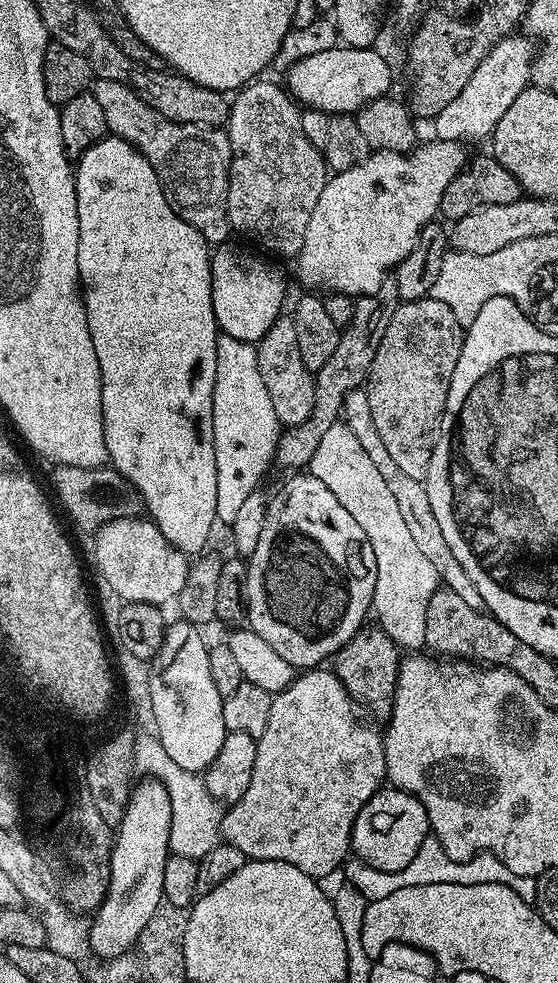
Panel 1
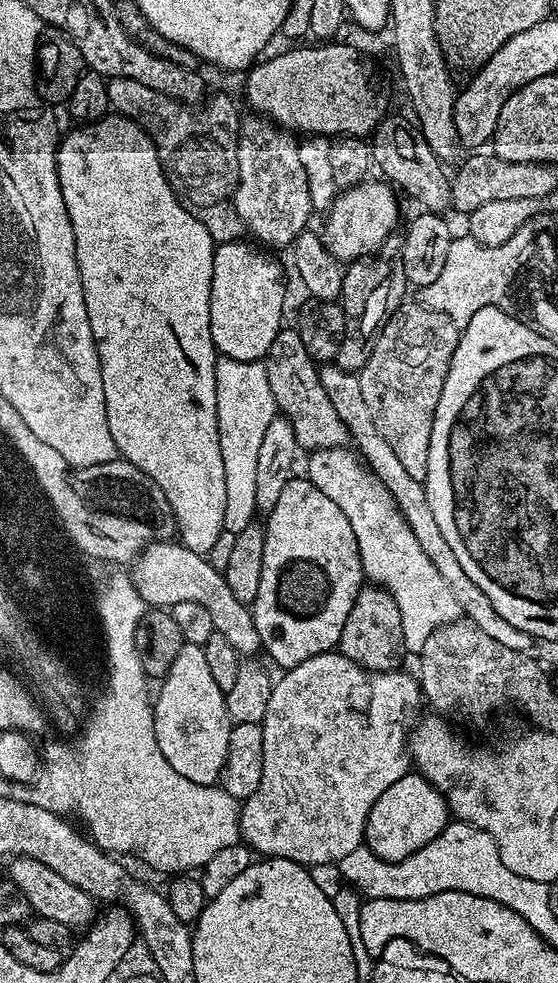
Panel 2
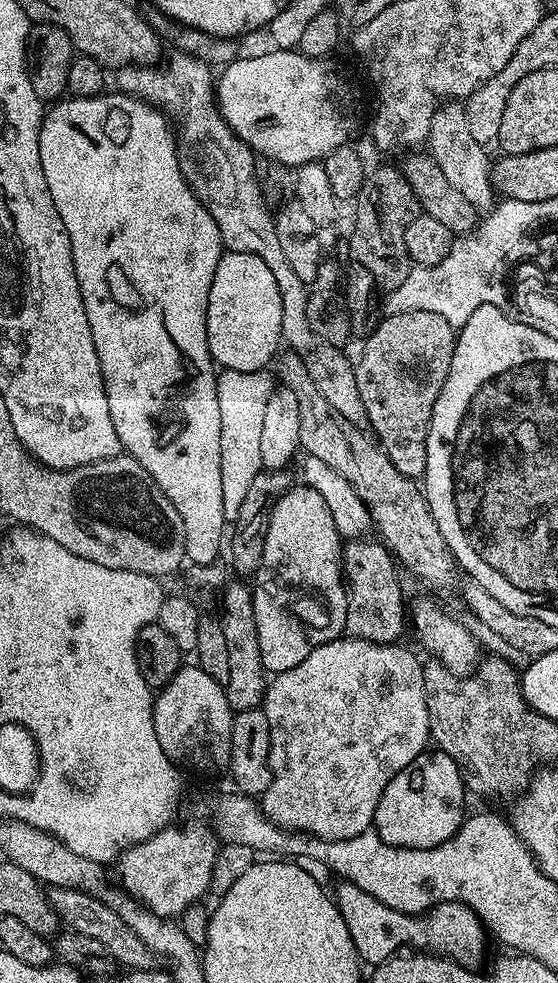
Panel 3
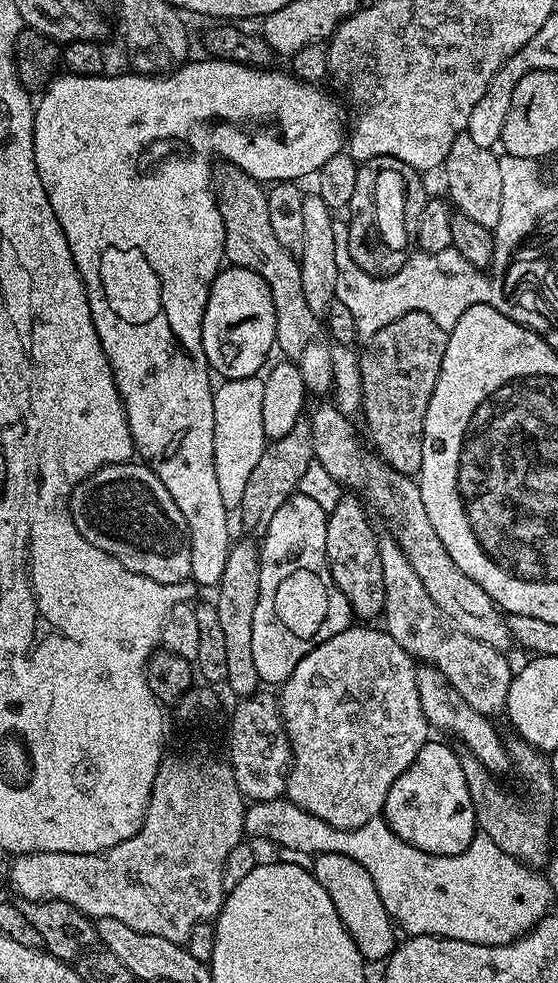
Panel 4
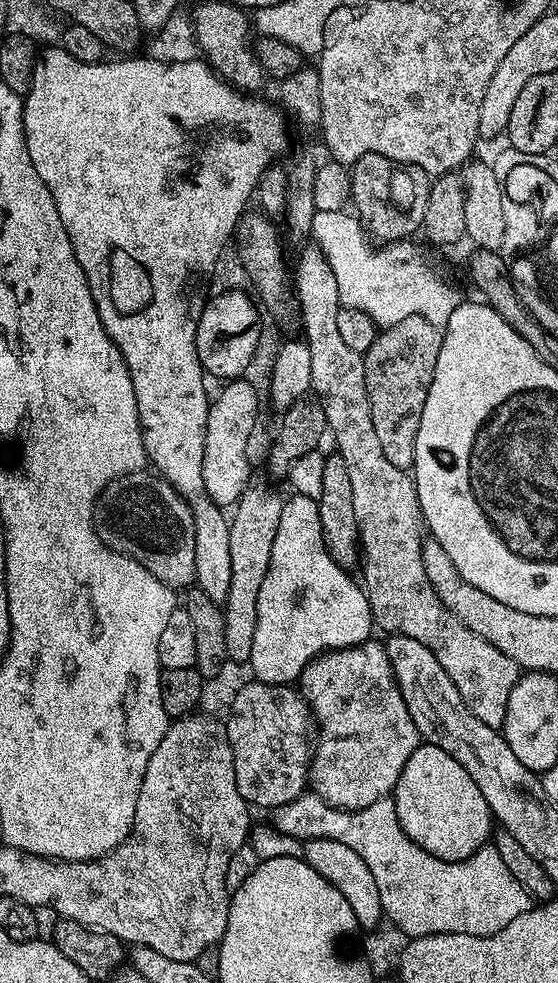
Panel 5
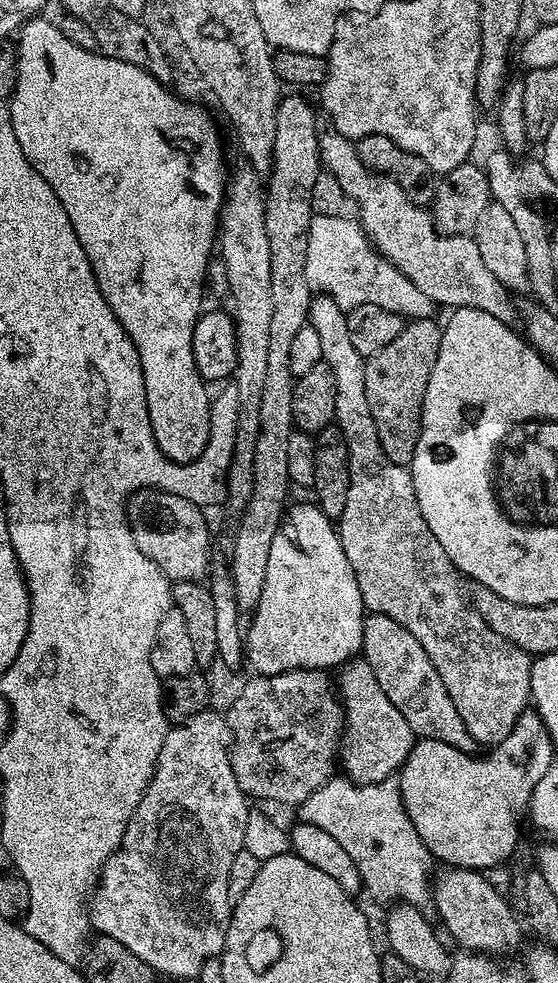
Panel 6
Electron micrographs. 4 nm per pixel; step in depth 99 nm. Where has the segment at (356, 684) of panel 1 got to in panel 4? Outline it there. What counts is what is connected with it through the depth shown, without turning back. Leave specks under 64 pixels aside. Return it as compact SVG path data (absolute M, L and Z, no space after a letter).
M356 494L341 495L338 506L328 513L326 522L326 558L334 582L352 607L353 617L368 622L371 616L379 617L384 611L382 586L382 558L378 554L378 532L368 521L369 513Z

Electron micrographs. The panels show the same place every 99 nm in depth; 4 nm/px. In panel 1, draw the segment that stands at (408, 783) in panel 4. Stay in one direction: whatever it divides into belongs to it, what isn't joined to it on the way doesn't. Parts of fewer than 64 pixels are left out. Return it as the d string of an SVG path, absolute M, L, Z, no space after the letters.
M384 786L372 795L362 810L358 810L352 831L351 851L355 859L369 864L374 870L397 872L414 862L418 846L422 846L429 834L428 815L422 802L401 788Z

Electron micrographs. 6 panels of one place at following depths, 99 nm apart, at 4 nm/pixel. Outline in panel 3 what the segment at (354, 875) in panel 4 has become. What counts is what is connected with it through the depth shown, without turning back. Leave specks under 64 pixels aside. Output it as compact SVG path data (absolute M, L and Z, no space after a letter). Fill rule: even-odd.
M340 882L334 891L336 909L346 922L346 930L350 930L350 938L356 947L356 953L363 962L373 965L382 964L392 959L407 944L413 944L413 949L427 949L429 953L455 960L457 964L476 966L484 956L484 924L465 904L446 902L439 904L419 916L407 916L405 912L394 910L378 898L366 894L366 890L358 890L358 886ZM428 947L428 948L424 948Z

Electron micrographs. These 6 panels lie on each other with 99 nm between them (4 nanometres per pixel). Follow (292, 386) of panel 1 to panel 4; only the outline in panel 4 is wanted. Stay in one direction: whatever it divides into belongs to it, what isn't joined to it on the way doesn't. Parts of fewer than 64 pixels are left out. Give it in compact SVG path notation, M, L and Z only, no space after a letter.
M327 403L318 405L310 417L315 463L320 464L322 470L326 470L326 474L330 474L330 478L334 478L341 486L348 487L349 484L352 487L349 489L359 493L363 503L384 519L388 527L385 528L387 535L406 554L410 566L414 566L414 574L418 574L422 586L426 586L426 594L430 594L434 606L438 606L452 627L470 638L478 638L478 642L486 642L486 646L491 648L508 650L508 647L513 647L508 616L492 601L490 594L486 594L478 582L466 578L466 574L462 574L462 570L458 570L458 566L446 554L446 546L442 546L442 538L438 538L426 514L419 483L413 477L394 470L367 447L364 449L356 437L353 421L343 416L335 403Z

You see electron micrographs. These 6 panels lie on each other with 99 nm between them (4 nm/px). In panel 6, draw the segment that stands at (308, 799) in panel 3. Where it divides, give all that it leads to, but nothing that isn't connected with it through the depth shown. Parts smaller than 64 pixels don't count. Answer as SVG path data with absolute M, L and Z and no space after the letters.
M353 658L339 669L338 695L344 705L344 730L342 743L338 753L339 767L344 767L343 775L355 784L381 784L382 781L395 777L400 767L406 762L414 743L410 730L410 722L402 718L402 714L395 708L394 702L386 698L382 686L378 686L378 678L374 678L374 670L363 658Z

